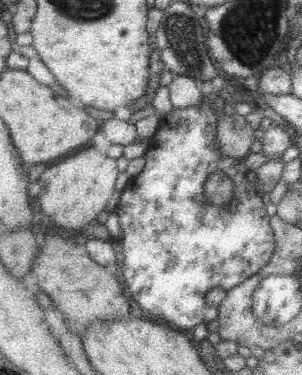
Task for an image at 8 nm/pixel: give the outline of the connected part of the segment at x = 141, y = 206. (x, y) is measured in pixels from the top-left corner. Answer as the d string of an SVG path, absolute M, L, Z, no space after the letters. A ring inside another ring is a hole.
M202 95L196 106L173 108L161 116L156 134L148 140L148 148L143 156L146 163L142 171L131 176L121 190L120 202L115 208L122 230L117 239L122 244L124 254L121 267L130 298L136 300L136 304L150 318L164 318L167 326L177 326L184 330L216 320L216 308L206 303L206 294L214 288L230 290L248 278L253 278L269 264L275 250L275 238L266 214L267 201L262 200L262 196L256 193L248 180L248 170L242 159L226 158L218 152L218 116L214 112L214 105L204 97ZM218 170L233 181L234 188L235 204L222 208L208 206L202 190L208 175Z

